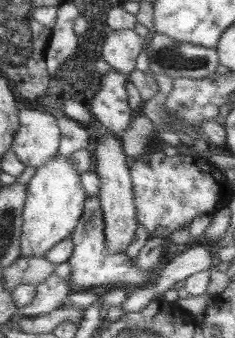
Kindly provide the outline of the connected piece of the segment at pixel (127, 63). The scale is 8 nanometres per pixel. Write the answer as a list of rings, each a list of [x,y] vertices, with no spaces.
[[[111,30],[104,41],[103,58],[112,68],[130,74],[137,68],[137,58],[148,41],[135,30]]]

